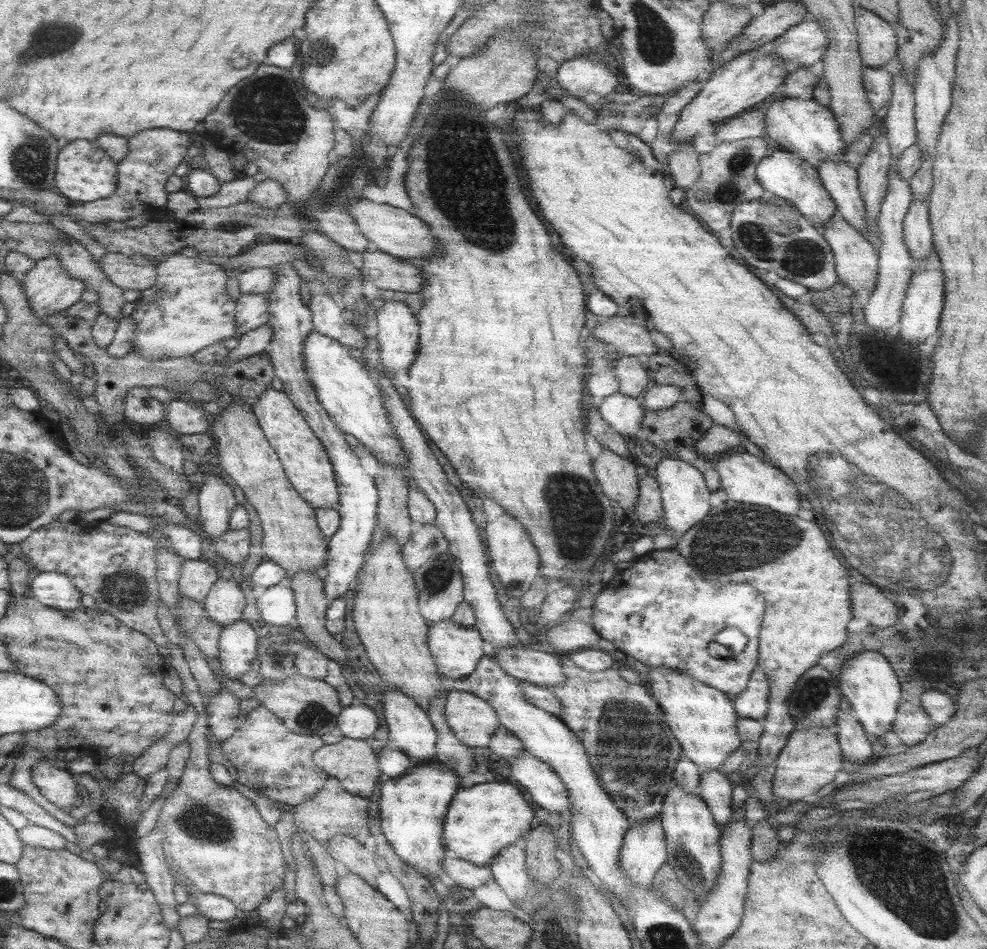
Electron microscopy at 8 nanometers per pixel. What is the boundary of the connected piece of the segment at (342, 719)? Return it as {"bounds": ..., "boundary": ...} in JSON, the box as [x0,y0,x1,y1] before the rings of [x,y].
{"bounds":[335,702,379,742],"boundary":[[[355,702],[347,708],[343,708],[337,716],[335,724],[345,738],[367,742],[379,728],[379,718],[377,714],[367,706],[367,702]]]}

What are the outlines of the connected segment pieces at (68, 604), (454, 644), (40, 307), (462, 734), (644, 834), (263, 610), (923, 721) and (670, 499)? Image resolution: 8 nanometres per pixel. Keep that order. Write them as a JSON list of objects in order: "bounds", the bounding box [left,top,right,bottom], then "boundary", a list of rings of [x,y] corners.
[{"bounds":[29,574,81,612],"boundary":[[[37,574],[29,584],[29,598],[59,612],[75,612],[81,608],[81,592],[71,578],[63,574]]]},{"bounds":[427,622,483,682],"boundary":[[[453,622],[429,626],[427,648],[441,676],[459,682],[475,672],[483,654],[483,640],[475,628],[461,628]]]},{"bounds":[23,256,85,320],"boundary":[[[55,256],[35,262],[23,280],[23,292],[39,320],[53,312],[65,312],[71,304],[81,300],[85,290],[85,282],[69,276]]]},{"bounds":[445,690,499,748],"boundary":[[[455,690],[445,696],[445,722],[467,748],[487,748],[499,728],[499,718],[491,704],[471,692]]]},{"bounds":[619,812,667,888],"boundary":[[[659,812],[659,816],[645,820],[643,824],[629,826],[629,830],[623,836],[623,844],[621,844],[621,852],[619,852],[619,864],[621,864],[623,872],[635,884],[651,888],[655,872],[659,872],[661,864],[665,864],[665,862],[667,862],[667,846],[665,846],[665,834],[663,834],[663,826],[661,826],[661,812]]]},{"bounds":[255,584,295,626],"boundary":[[[275,584],[255,600],[257,616],[265,626],[291,626],[295,618],[295,596],[291,588]]]},{"bounds":[889,700,935,746],"boundary":[[[901,700],[895,710],[895,720],[889,732],[893,732],[901,744],[913,746],[923,742],[933,728],[935,726],[929,716],[923,712],[923,708],[919,708],[919,702]]]},{"bounds":[653,458,711,540],"boundary":[[[665,458],[657,466],[653,466],[653,470],[657,470],[655,482],[659,486],[665,530],[671,532],[671,536],[675,536],[675,540],[677,540],[683,532],[687,532],[689,528],[693,528],[697,522],[701,522],[707,516],[707,512],[711,510],[711,506],[709,506],[711,492],[707,490],[701,472],[695,470],[687,462],[681,462],[675,458]]]}]

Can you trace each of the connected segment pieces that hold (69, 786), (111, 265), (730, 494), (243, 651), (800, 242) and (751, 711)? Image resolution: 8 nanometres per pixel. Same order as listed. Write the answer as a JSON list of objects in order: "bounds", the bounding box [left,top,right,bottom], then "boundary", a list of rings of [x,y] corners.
[{"bounds":[31,762,77,812],"boundary":[[[39,762],[31,768],[33,786],[41,792],[41,796],[65,812],[71,812],[71,806],[77,800],[75,780],[77,778],[67,770],[55,768],[51,762]]]},{"bounds":[99,252,157,290],"boundary":[[[115,252],[103,254],[99,268],[107,280],[121,290],[149,290],[155,286],[157,266],[151,258],[145,256],[121,256]]]},{"bounds":[711,452,799,514],"boundary":[[[747,452],[733,454],[733,456],[725,454],[725,458],[719,458],[711,468],[719,476],[719,488],[727,494],[727,500],[733,500],[737,504],[765,506],[765,508],[777,510],[779,514],[795,514],[799,508],[797,490],[791,484],[791,480],[783,472],[765,464],[757,456],[751,456]]]},{"bounds":[219,622,257,682],"boundary":[[[235,622],[221,628],[219,634],[219,672],[221,680],[235,682],[243,674],[251,672],[251,660],[257,658],[255,632],[247,622]]]},{"bounds":[729,192,839,292],"boundary":[[[765,192],[757,200],[743,202],[731,212],[729,228],[731,228],[733,248],[749,264],[749,268],[755,268],[757,274],[773,272],[779,278],[809,288],[809,292],[827,290],[829,286],[839,282],[839,278],[835,276],[833,252],[827,240],[787,200],[781,200]]]},{"bounds":[733,668,769,722],"boundary":[[[761,668],[751,672],[747,688],[733,700],[733,708],[739,718],[751,718],[761,722],[769,706],[769,680]]]}]

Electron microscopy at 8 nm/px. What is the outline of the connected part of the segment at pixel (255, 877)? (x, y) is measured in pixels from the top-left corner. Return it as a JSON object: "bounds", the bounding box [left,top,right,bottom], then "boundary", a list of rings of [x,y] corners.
{"bounds":[157,644,287,914],"boundary":[[[167,644],[167,648],[173,664],[171,668],[183,682],[183,700],[195,708],[197,720],[185,740],[191,756],[179,778],[179,784],[175,786],[171,796],[167,796],[157,820],[165,826],[165,836],[161,842],[163,854],[167,862],[175,864],[187,876],[189,884],[195,890],[203,894],[209,892],[215,896],[223,896],[235,904],[237,912],[251,914],[273,890],[283,884],[287,862],[283,860],[275,828],[267,826],[259,818],[257,806],[253,806],[237,790],[223,788],[211,778],[211,764],[207,760],[211,734],[207,726],[203,696],[191,676],[181,648],[173,644]]]}

